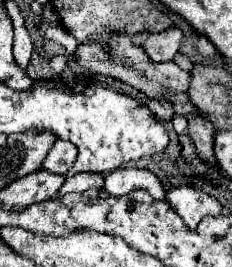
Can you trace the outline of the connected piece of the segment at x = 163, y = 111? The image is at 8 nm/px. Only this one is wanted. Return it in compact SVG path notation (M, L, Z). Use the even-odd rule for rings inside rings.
M154 97L154 99L146 99L146 105L148 109L158 117L158 119L164 119L164 121L170 121L176 113L174 113L174 105L166 99L166 97Z

